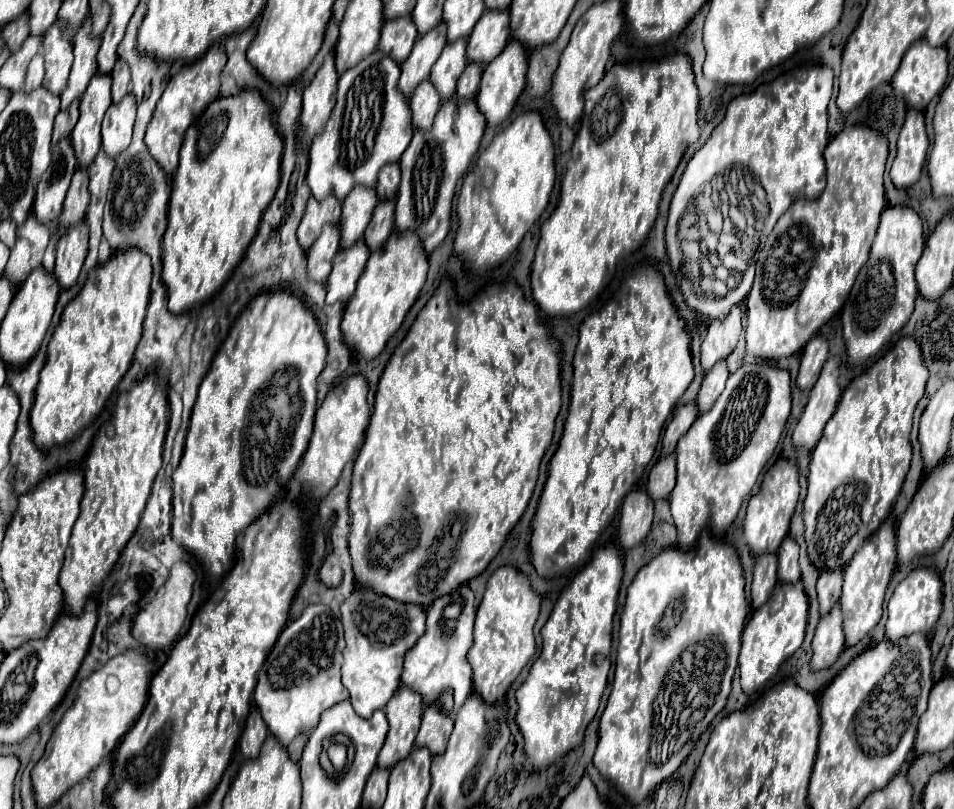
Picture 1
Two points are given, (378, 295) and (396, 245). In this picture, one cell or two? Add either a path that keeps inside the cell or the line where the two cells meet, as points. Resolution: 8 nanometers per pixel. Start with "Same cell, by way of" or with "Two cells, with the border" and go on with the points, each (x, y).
Same cell, by way of (386, 270)

